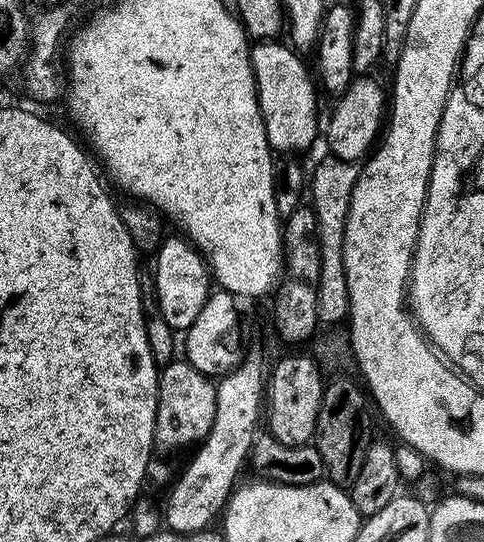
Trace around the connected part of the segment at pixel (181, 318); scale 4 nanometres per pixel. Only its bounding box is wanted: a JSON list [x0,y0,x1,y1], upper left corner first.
[152,237,212,333]

